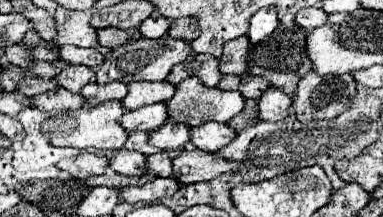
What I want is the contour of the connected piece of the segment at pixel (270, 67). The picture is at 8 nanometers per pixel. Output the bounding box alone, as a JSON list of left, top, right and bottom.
[247,25,313,95]

